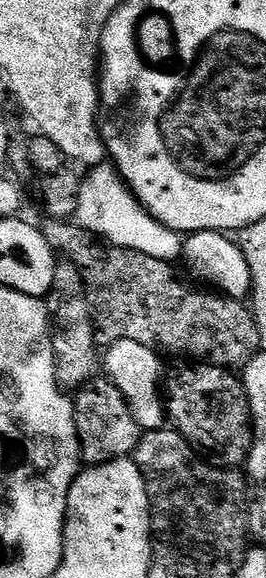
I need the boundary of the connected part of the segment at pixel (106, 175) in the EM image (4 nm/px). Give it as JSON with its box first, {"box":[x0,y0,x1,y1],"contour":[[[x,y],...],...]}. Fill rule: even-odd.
{"box":[75,161,177,256],"contour":[[[110,161],[90,167],[86,174],[79,187],[79,203],[75,213],[78,225],[104,243],[119,246],[122,250],[136,250],[156,256],[168,253],[166,250],[177,241],[175,231],[160,224],[139,205],[130,186]]]}

